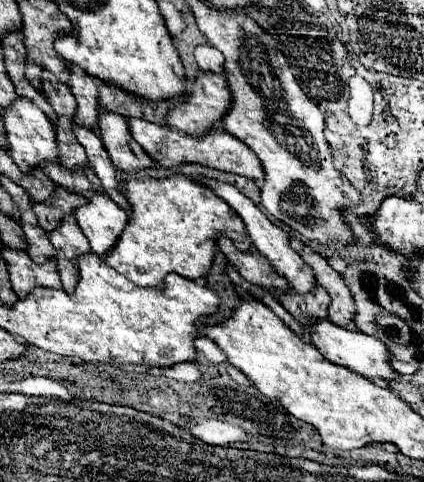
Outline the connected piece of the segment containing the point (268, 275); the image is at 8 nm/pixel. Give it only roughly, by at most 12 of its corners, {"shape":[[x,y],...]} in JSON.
{"shape":[[226,237],[218,247],[248,283],[266,291],[288,291],[268,259],[236,251]]}

